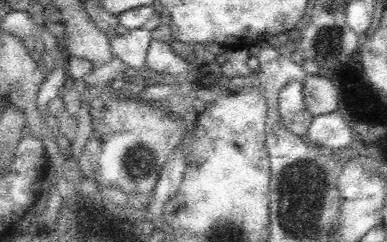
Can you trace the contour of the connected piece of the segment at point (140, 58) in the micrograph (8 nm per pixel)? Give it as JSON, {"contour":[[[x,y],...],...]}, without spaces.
{"contour":[[[145,26],[130,30],[124,35],[109,36],[111,53],[117,56],[124,64],[137,69],[146,64],[147,50],[153,41],[152,31]]]}

